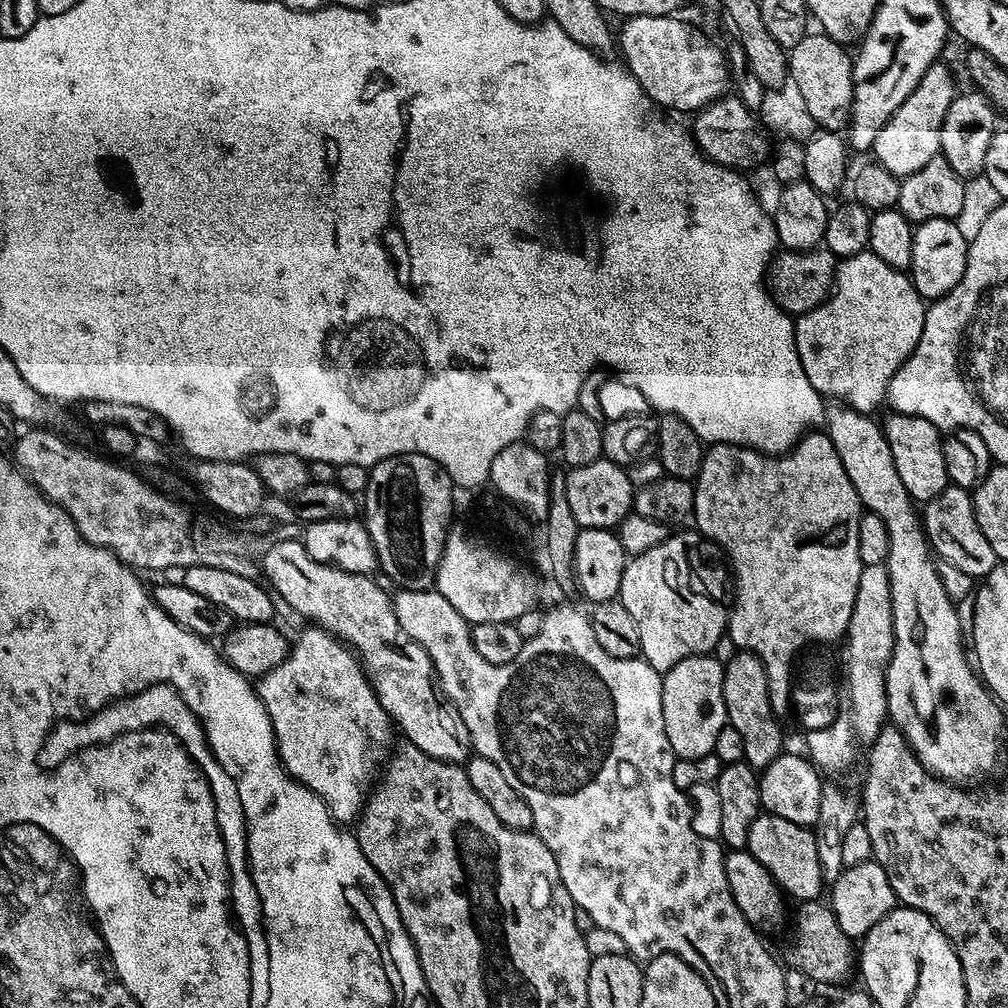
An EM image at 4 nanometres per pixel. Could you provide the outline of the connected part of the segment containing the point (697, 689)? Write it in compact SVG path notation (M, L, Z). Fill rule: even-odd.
M715 655L691 656L678 662L662 676L662 718L666 722L666 738L670 738L672 753L681 760L702 758L715 753L718 734L728 724L726 702L722 694L724 664L715 660Z

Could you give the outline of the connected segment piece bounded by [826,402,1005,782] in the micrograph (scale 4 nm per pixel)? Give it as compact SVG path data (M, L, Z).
M839 402L829 403L826 408L828 437L830 442L834 442L834 450L838 450L838 458L842 458L842 466L846 466L846 474L854 490L858 490L861 505L867 511L878 514L878 518L886 522L886 530L890 534L886 567L892 595L894 646L886 670L888 720L907 740L920 759L920 765L932 775L949 782L976 780L979 776L990 775L1000 764L1000 751L1004 748L1005 709L982 683L970 660L968 665L964 657L966 640L960 632L956 606L946 594L942 578L939 577L937 561L924 535L921 513L906 486L902 486L902 478L898 478L898 466L894 466L894 454L890 454L883 427L872 419L871 415L855 412L847 404Z

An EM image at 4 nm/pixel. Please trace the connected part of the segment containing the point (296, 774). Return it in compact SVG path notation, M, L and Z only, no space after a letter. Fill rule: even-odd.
M308 626L297 640L291 641L287 658L274 666L274 670L259 677L258 691L272 723L272 733L276 736L276 753L280 756L284 771L299 784L305 784L311 792L321 796L333 820L355 821L366 799L367 784L376 772L376 752L372 744L376 748L384 748L394 733L394 725L378 702L360 657L332 633L323 628Z

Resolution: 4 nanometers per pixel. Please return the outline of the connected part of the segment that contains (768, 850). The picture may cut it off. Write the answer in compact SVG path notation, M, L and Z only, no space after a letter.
M764 812L754 818L754 826L750 826L746 850L755 860L762 862L785 897L793 896L796 902L816 902L821 899L820 890L825 889L826 884L822 866L819 865L815 834L809 825L790 822L772 812Z

